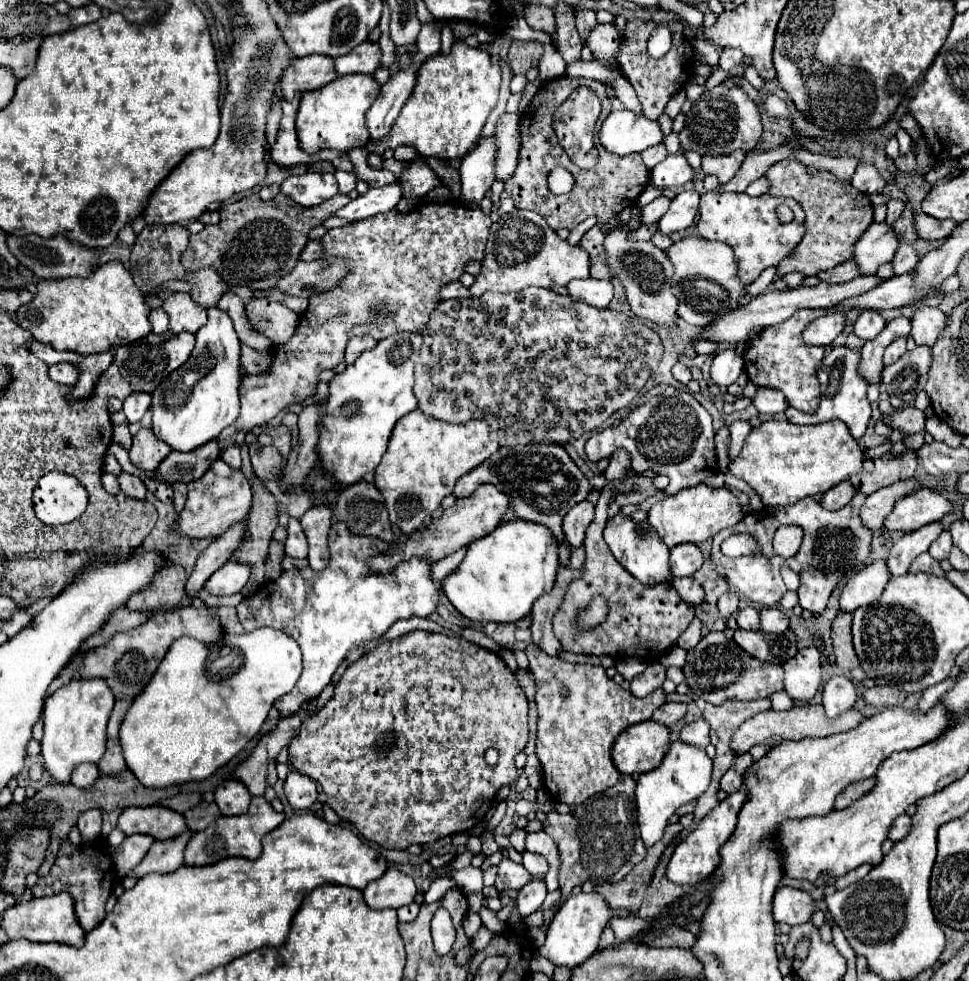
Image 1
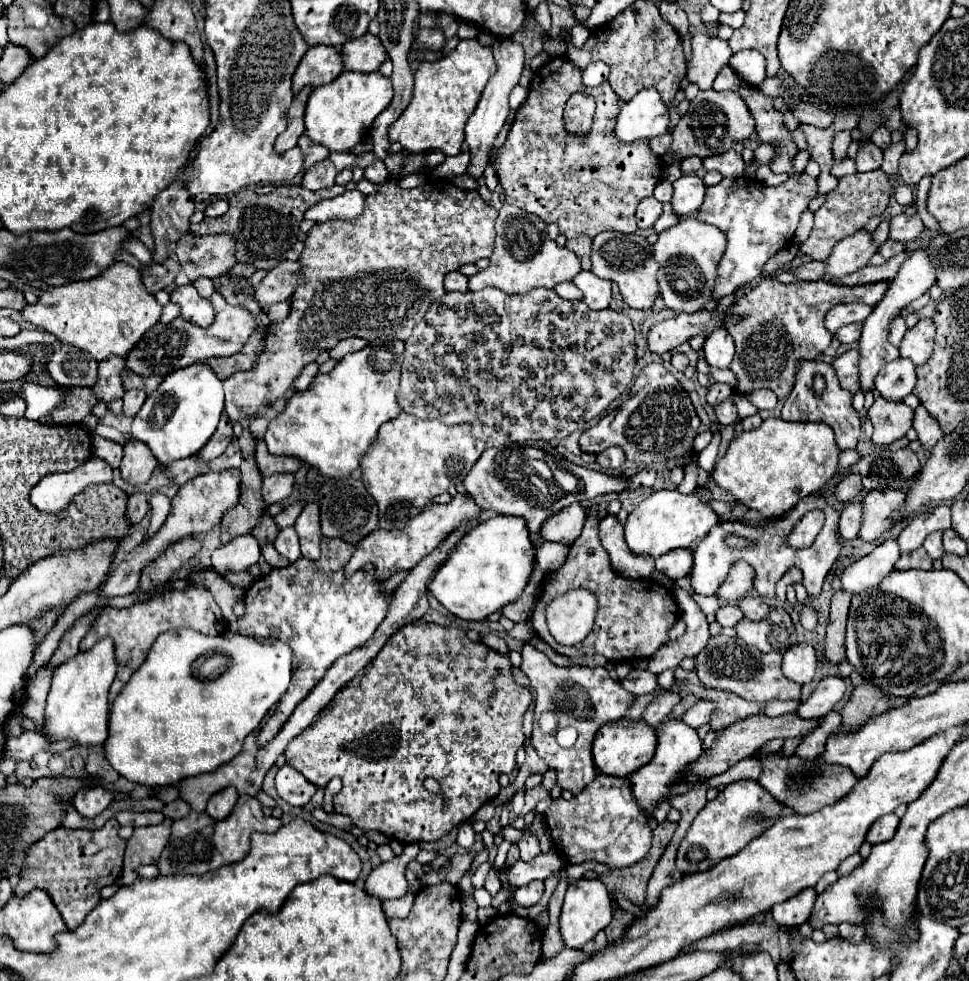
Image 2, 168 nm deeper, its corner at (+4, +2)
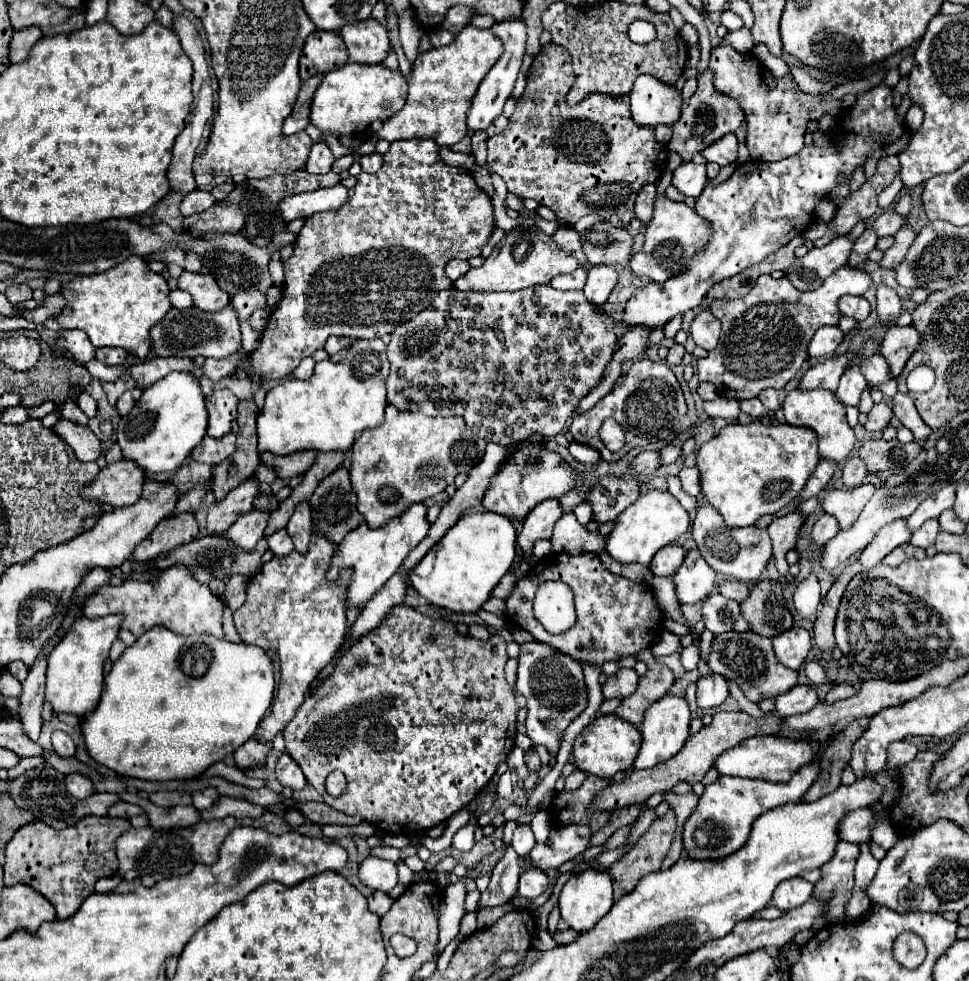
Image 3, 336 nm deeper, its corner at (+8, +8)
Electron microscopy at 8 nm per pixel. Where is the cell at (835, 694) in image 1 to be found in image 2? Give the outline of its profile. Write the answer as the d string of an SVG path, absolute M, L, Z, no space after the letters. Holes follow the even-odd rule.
M831 676L819 682L819 686L811 692L811 696L799 704L797 712L799 716L807 718L807 720L819 720L823 718L827 712L831 712L839 700L845 694L845 682L839 676Z

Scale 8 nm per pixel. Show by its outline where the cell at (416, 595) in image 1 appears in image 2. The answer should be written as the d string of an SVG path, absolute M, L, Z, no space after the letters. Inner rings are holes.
M323 538L321 540L321 558L313 566L307 566L307 558L299 558L297 562L285 566L285 568L273 568L265 578L259 578L251 584L251 588L245 592L245 604L247 612L239 618L239 634L253 636L253 638L277 638L283 640L291 650L293 650L293 678L279 700L277 708L257 734L257 746L265 746L271 742L277 732L283 728L283 724L289 720L293 714L295 706L313 690L313 686L325 676L327 668L341 656L351 652L357 646L363 646L375 632L375 628L381 624L391 596L379 594L381 582L377 582L375 570L358 570L351 577L343 574L345 564L349 562L353 554L353 546L339 540L339 538Z

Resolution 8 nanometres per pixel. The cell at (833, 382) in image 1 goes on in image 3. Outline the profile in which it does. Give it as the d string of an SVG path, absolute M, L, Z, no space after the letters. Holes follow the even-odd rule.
M795 388L795 390L791 390L785 396L783 412L785 412L787 424L807 426L807 428L815 430L815 434L819 436L819 454L821 454L821 458L829 458L829 460L841 462L853 450L853 446L855 446L855 432L853 432L853 428L847 422L843 404L839 404L835 400L835 392L823 390L823 388L815 388L815 390Z

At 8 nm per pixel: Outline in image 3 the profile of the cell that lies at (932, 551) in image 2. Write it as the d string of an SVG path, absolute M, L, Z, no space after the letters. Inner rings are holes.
M927 520L919 530L913 532L909 544L919 546L919 548L929 548L935 544L935 538L939 534L939 522L937 520Z

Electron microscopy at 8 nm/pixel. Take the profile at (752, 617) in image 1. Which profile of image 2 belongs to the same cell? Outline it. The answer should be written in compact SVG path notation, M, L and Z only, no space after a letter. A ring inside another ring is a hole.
M725 604L725 606L721 606L721 608L717 610L717 614L715 614L717 624L721 624L723 628L725 628L725 626L735 626L741 618L743 618L743 612L737 608L737 604Z

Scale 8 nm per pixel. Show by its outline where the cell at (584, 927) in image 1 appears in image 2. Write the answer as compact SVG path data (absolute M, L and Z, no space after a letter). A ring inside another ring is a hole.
M581 878L575 884L571 884L565 894L565 904L563 904L563 912L561 912L561 934L563 934L565 946L581 948L589 940L593 940L593 936L597 932L605 930L613 916L611 902L613 900L611 900L609 892L599 878Z

